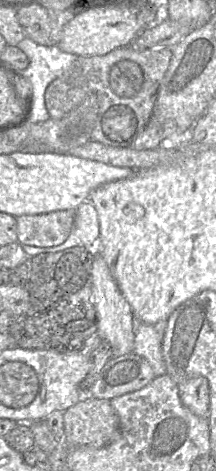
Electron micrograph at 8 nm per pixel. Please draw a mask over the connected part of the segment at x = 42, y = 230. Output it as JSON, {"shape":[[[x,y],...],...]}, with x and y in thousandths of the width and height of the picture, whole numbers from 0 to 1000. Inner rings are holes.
{"shape":[[[324,444],[74,461],[83,514],[171,524],[273,520],[343,484],[347,459],[352,444]]]}

